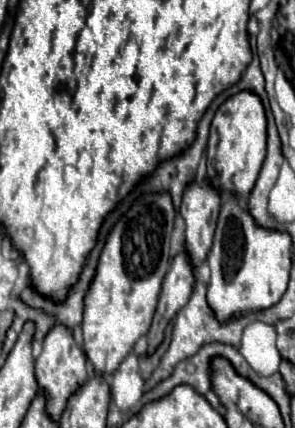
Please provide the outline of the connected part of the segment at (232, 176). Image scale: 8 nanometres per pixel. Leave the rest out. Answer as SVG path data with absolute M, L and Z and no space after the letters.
M239 91L215 111L207 145L207 177L217 189L231 189L237 195L249 195L259 175L267 151L267 115L259 95Z

